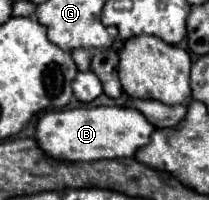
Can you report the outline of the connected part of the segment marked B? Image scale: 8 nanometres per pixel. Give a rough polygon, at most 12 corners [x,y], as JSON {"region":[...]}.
{"region":[[136,109],[46,111],[44,155],[60,161],[134,157],[154,127]]}

